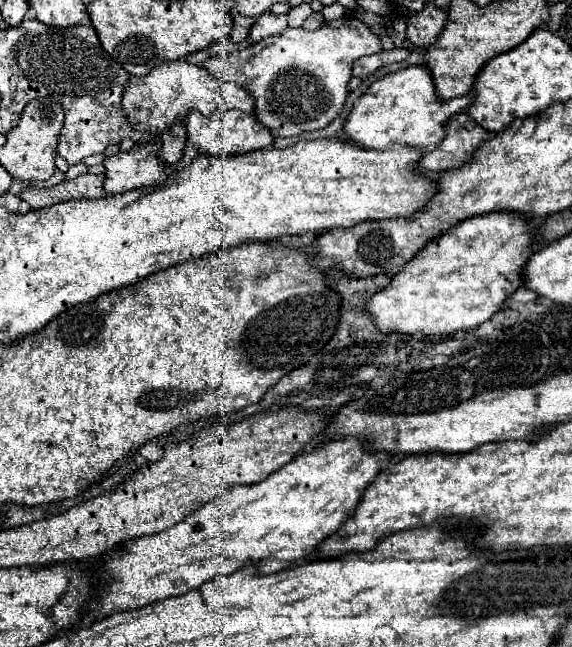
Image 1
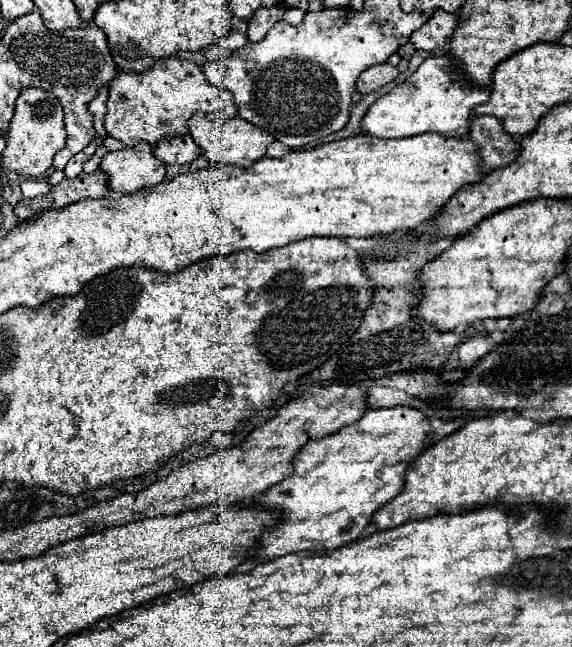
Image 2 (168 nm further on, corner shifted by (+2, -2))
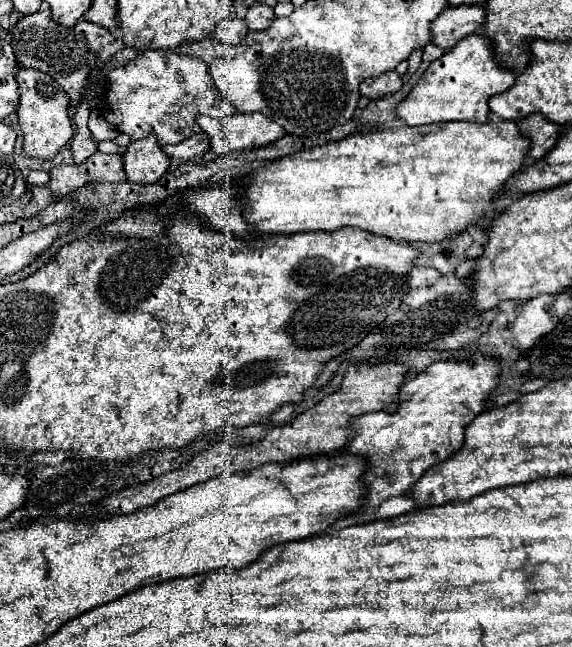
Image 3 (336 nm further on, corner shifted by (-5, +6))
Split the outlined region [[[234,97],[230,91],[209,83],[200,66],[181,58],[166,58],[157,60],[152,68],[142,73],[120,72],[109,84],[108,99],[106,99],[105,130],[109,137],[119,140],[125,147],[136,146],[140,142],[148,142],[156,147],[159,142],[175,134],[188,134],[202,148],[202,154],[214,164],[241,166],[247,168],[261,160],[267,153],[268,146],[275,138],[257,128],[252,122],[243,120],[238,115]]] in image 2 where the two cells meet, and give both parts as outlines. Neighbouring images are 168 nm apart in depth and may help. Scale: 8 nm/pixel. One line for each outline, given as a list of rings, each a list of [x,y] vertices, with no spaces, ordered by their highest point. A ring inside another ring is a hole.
[[[166,58],[157,60],[152,68],[142,73],[120,72],[109,84],[108,99],[106,99],[105,130],[109,137],[119,140],[125,147],[136,146],[140,142],[148,142],[156,147],[159,142],[175,134],[188,134],[188,119],[200,112],[209,119],[229,120],[238,115],[234,97],[230,91],[209,83],[200,66],[181,58]]]
[[[198,112],[188,119],[188,128],[190,128],[190,135],[192,135],[196,145],[202,148],[202,154],[210,162],[221,165],[241,166],[244,168],[252,166],[252,164],[263,158],[267,153],[268,146],[275,140],[271,133],[257,128],[255,124],[248,122],[248,120],[243,120],[239,116],[229,120],[209,119],[205,114]]]

